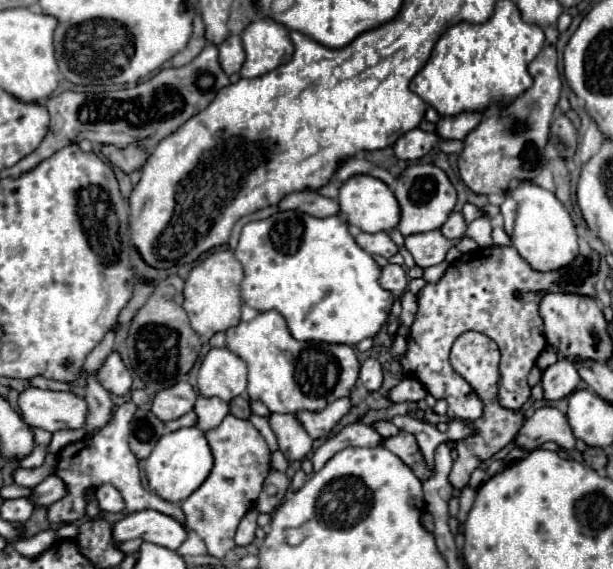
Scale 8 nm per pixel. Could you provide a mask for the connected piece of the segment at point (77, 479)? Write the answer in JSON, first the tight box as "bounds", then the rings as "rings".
{"bounds":[49,405,187,525],"rings":[[[127,405],[125,413],[117,411],[117,417],[115,417],[115,421],[111,421],[111,425],[105,425],[93,437],[85,437],[81,441],[75,441],[75,443],[67,445],[59,453],[57,475],[65,481],[69,493],[67,493],[67,497],[63,497],[61,501],[57,501],[49,507],[49,519],[53,523],[73,523],[73,521],[81,519],[85,515],[85,505],[87,505],[85,491],[93,489],[93,487],[99,487],[103,483],[111,483],[113,487],[117,487],[121,491],[129,513],[143,511],[143,509],[155,509],[163,515],[169,515],[173,519],[177,519],[181,525],[187,525],[185,515],[181,513],[181,507],[157,497],[157,493],[153,493],[153,491],[147,491],[139,481],[139,463],[137,463],[137,457],[133,457],[133,453],[129,451],[129,443],[127,443],[129,423],[131,423],[131,417],[133,417],[135,411],[137,411],[137,407]]]}

